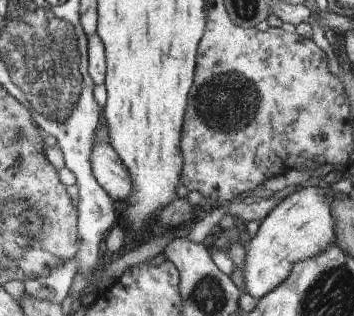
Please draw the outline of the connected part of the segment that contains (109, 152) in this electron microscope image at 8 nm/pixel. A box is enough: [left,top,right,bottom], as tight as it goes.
[93,143,134,202]

